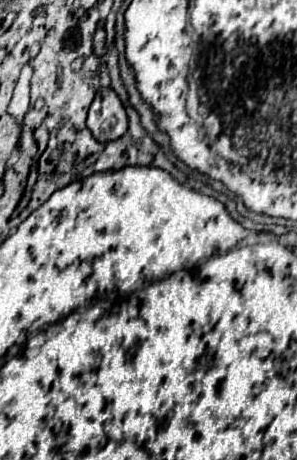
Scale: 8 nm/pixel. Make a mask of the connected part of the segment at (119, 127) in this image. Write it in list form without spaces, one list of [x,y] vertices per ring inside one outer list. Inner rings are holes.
[[[110,88],[96,92],[88,112],[88,128],[98,142],[114,142],[128,130],[128,118],[119,96]]]

